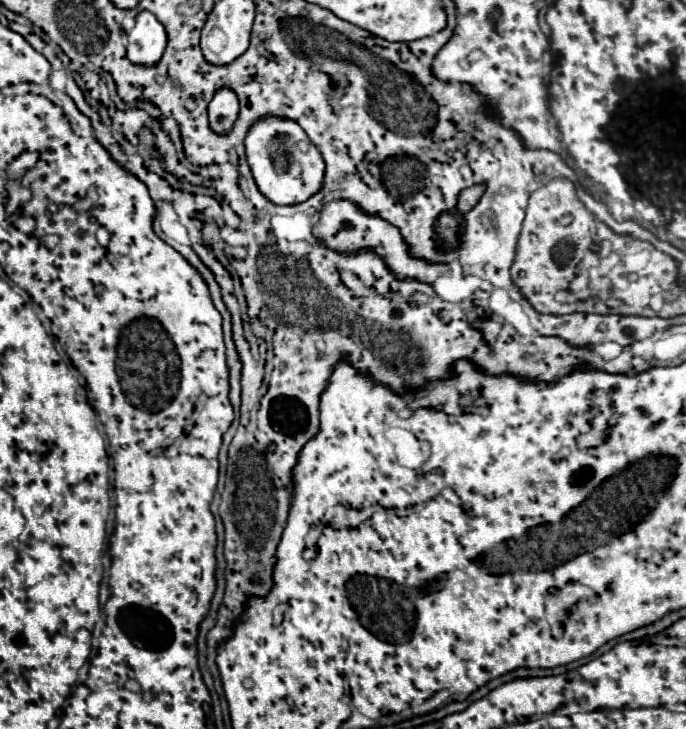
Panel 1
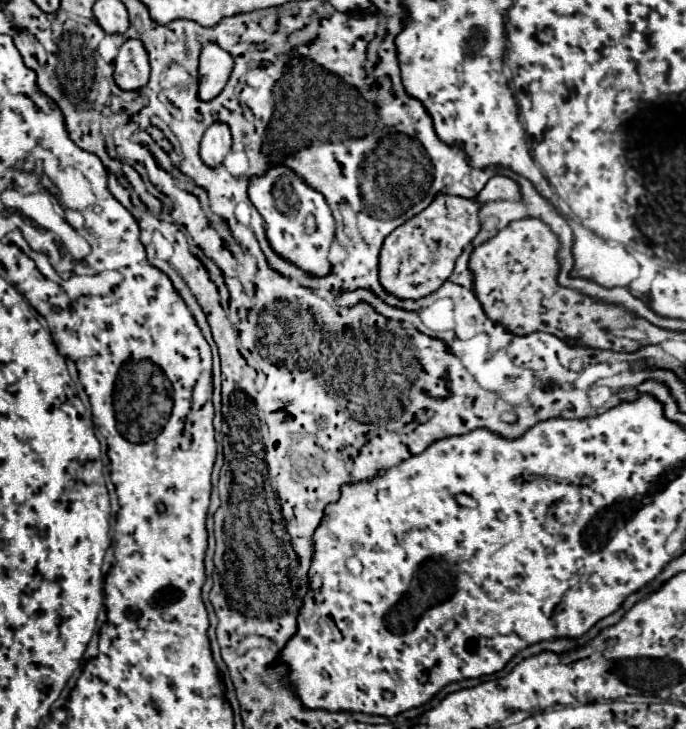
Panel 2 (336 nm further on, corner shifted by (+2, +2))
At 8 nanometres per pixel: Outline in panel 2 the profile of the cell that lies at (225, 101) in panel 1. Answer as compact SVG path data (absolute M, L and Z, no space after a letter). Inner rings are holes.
M213 123L201 139L201 159L209 167L221 165L223 157L231 151L231 131L225 123Z

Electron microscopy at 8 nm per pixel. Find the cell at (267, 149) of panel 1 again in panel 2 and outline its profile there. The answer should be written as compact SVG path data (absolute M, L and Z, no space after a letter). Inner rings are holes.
M273 165L261 177L251 177L249 199L265 219L267 239L275 253L311 275L327 275L331 271L327 253L335 237L335 221L325 197L319 191L305 185L305 181L301 181L293 169L285 165ZM309 215L311 225L305 225Z

